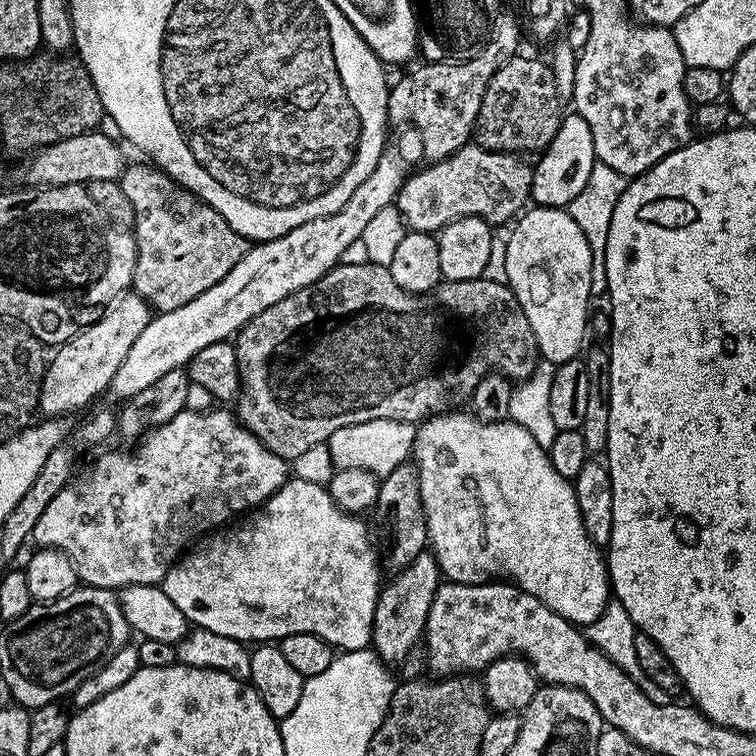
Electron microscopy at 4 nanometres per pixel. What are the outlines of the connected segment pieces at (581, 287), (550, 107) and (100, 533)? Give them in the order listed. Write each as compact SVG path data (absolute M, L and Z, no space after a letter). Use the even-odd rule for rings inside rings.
M529 207L511 228L504 248L503 279L530 322L537 353L552 366L575 360L581 355L584 335L590 332L590 243L564 208Z
M517 54L511 56L503 66L490 78L486 86L486 94L482 94L482 106L478 106L478 118L474 125L475 143L491 152L514 152L517 154L539 153L558 134L558 126L562 119L561 98L558 96L560 84L552 68L548 64L543 64L540 60L535 60L532 56Z
M216 406L213 412L191 412L191 410L180 412L174 418L170 418L170 422L160 424L157 428L151 429L135 445L137 448L133 452L101 451L99 453L101 456L97 458L96 465L92 468L92 473L89 476L82 477L80 481L77 479L75 481L75 484L77 483L76 488L74 484L74 486L62 489L58 494L58 498L54 498L54 502L50 502L50 506L46 506L46 510L42 513L42 518L38 518L38 526L34 526L31 543L33 545L36 544L35 547L37 549L57 548L58 551L67 554L70 562L74 562L74 570L77 577L89 588L119 590L126 586L138 586L139 584L160 584L165 574L168 573L177 560L181 559L182 553L193 541L213 530L219 529L221 526L227 525L233 518L239 517L249 510L259 508L264 501L269 500L290 479L289 461L287 459L283 460L280 457L283 455L279 451L259 444L255 431L248 429L247 432L230 413L223 412L220 408L223 407Z

